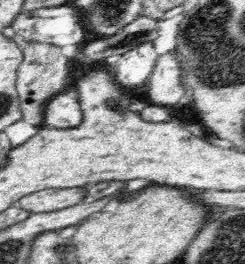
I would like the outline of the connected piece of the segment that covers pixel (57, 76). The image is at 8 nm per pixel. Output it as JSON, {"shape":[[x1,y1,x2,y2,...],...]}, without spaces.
{"shape":[[28,42,23,51,23,61,19,66,16,78,16,89,19,93,21,119,26,123,34,124,37,128,43,126,44,111,50,97,62,93,66,86,72,82,70,77,70,64,72,60,56,45,42,42]]}

